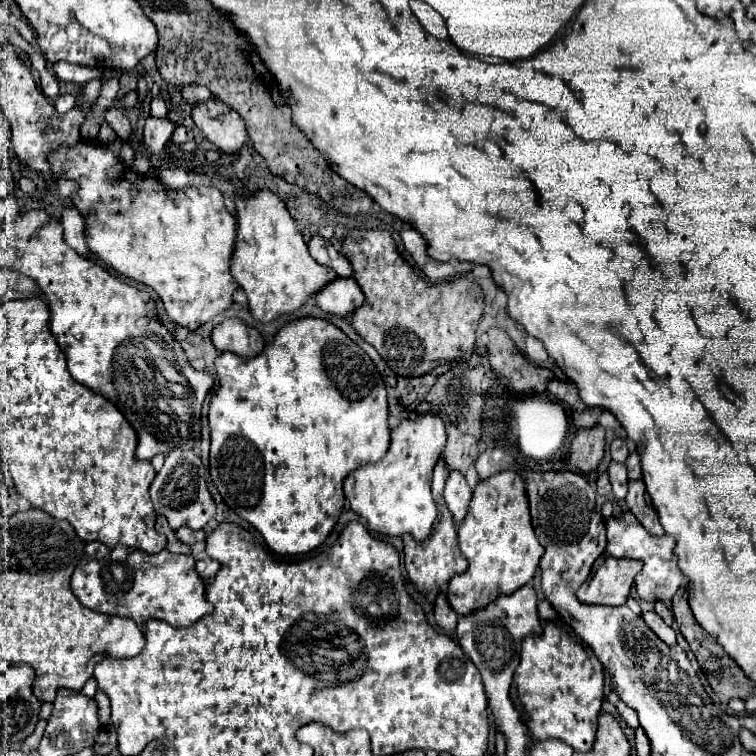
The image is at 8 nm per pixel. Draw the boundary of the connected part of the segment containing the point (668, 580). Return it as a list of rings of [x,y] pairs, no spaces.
[[[631,512],[621,514],[619,518],[611,516],[605,520],[607,528],[607,552],[615,558],[639,558],[643,562],[643,568],[639,576],[635,576],[635,590],[641,600],[661,600],[669,602],[675,592],[681,586],[687,586],[689,580],[683,576],[683,572],[677,566],[677,556],[673,552],[675,548],[675,538],[671,536],[651,536],[637,520],[631,516]]]

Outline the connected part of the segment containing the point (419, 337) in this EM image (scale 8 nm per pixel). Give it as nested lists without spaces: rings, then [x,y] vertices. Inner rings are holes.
[[[351,230],[341,250],[353,266],[365,294],[363,308],[351,316],[357,334],[369,342],[399,376],[425,376],[441,362],[469,360],[475,348],[475,328],[483,316],[483,290],[473,280],[425,282],[397,252],[385,230]]]

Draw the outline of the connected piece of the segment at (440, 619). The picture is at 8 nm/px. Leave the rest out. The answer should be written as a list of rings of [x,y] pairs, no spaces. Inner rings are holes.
[[[443,592],[435,600],[433,614],[435,614],[435,622],[439,624],[439,628],[443,628],[447,632],[455,630],[455,626],[457,626],[457,614],[451,610],[451,606],[447,602],[447,596]]]

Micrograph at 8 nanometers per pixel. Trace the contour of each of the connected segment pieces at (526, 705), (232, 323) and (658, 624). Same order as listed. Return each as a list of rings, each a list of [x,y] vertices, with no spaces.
[[[543,622],[539,636],[523,640],[521,664],[515,670],[511,700],[523,714],[525,726],[533,742],[557,738],[575,752],[589,752],[597,732],[597,718],[603,704],[603,666],[589,660],[591,648],[583,644],[575,632],[565,632],[557,622]]]
[[[235,318],[215,326],[211,340],[219,352],[231,352],[243,358],[257,356],[265,346],[263,336],[255,328],[249,328]]]
[[[643,612],[641,614],[643,620],[647,622],[647,626],[669,646],[675,644],[675,630],[671,626],[667,626],[663,620],[659,620],[659,616],[655,616],[655,612]]]

